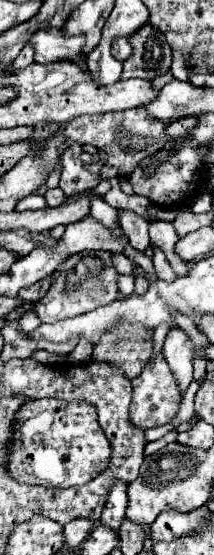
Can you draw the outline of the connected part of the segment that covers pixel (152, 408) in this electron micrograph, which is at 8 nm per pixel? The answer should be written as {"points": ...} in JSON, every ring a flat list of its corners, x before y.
{"points":[[163,354,153,356,147,366,143,368,143,372,137,376,137,380,131,382,133,384,133,400,131,400,131,422,143,430,167,424,169,420,173,420,173,416,179,410,179,402,181,396,177,392,177,384,173,380,173,374,163,358]]}

